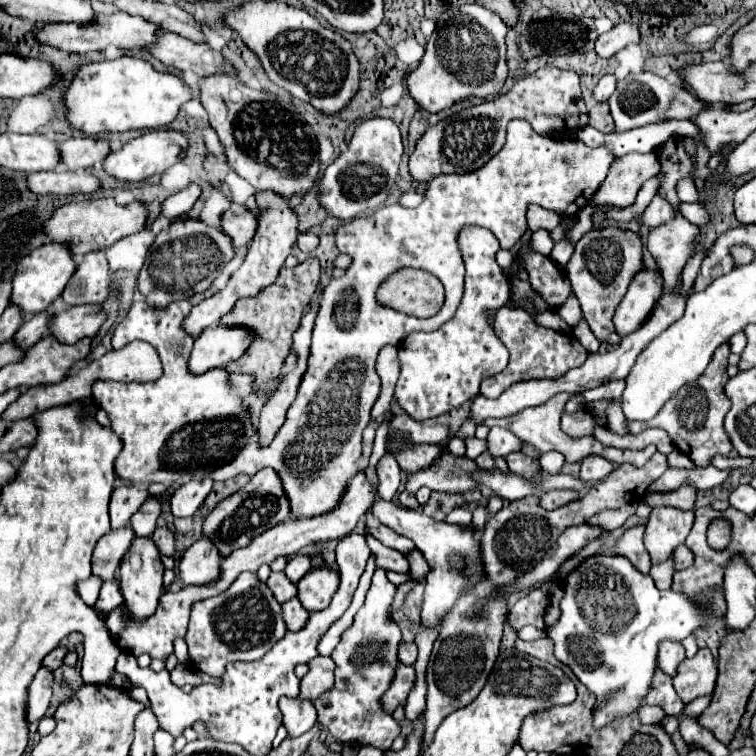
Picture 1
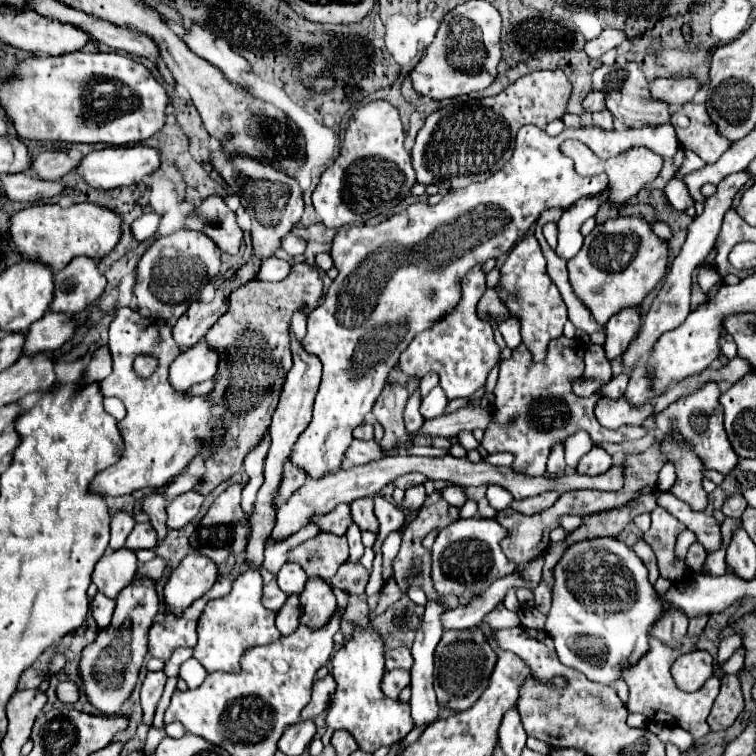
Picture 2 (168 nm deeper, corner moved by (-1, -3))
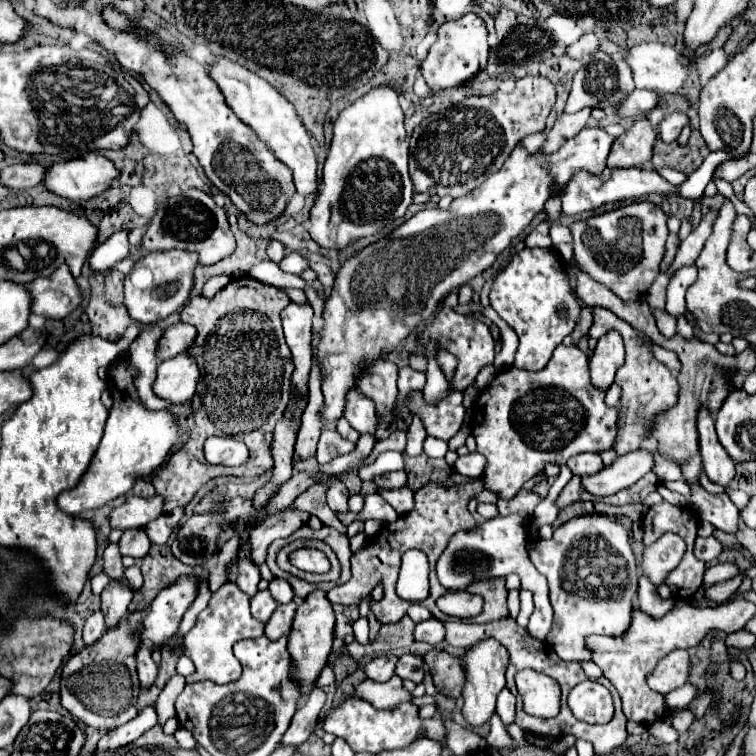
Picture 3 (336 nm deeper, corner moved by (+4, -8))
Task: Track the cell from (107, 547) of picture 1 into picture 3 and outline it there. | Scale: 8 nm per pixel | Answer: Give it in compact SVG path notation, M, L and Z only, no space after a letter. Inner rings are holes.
M109 584L101 594L101 612L105 616L107 630L115 628L127 614L129 614L129 602L133 592L125 584Z

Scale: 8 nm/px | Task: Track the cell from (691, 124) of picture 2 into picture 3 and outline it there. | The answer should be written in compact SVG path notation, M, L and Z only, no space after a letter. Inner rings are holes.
M669 114L665 116L665 120L659 124L659 138L665 142L665 144L671 144L673 140L679 138L679 130L683 130L683 126L689 122L687 114Z

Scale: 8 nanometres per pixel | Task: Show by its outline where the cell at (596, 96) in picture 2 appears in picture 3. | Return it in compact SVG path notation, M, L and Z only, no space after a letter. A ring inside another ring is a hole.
M583 108L583 110L579 110L579 112L575 112L575 114L561 114L559 118L557 118L557 122L553 124L553 128L547 132L547 138L545 138L545 144L543 144L543 148L541 148L541 152L547 156L547 154L553 154L553 152L557 152L569 138L573 138L575 134L579 134L583 128L585 128L585 124L587 124L587 120L589 120L589 112L591 112L591 108Z

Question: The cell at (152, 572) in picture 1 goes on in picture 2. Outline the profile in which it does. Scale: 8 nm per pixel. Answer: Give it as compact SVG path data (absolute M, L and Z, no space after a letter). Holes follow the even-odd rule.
M136 573L134 581L120 591L116 597L116 609L112 623L98 631L98 637L92 645L88 645L82 653L80 661L80 675L84 679L86 695L90 703L102 713L118 713L122 703L134 691L138 681L140 665L146 657L146 643L148 643L148 629L152 627L154 617L158 615L158 593L156 581L148 575Z

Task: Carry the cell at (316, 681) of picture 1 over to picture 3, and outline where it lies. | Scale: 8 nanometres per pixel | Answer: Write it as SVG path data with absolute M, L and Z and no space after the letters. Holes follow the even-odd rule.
M315 688L307 696L305 704L295 712L295 716L291 720L291 726L287 728L285 736L281 738L281 744L299 748L311 736L311 732L315 730L317 716L319 716L323 704L325 704L325 692L321 688Z

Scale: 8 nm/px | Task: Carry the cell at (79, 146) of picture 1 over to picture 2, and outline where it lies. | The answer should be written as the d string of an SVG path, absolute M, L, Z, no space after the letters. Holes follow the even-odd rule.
M44 151L34 159L30 173L40 179L58 181L66 173L74 171L78 165L80 165L80 157L72 157L66 151Z

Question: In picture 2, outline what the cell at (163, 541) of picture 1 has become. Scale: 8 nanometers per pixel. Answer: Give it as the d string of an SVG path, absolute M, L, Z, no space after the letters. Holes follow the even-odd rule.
M148 495L144 497L142 509L150 515L150 523L158 533L158 543L162 543L168 535L168 527L166 527L166 499L162 495Z

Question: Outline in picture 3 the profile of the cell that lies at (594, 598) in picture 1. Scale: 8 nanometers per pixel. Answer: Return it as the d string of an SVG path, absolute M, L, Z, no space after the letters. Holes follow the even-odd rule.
M593 512L561 524L551 540L541 540L537 548L531 550L531 562L549 582L549 600L555 616L545 642L551 644L561 660L589 660L589 652L585 652L585 636L589 634L621 636L621 632L625 632L637 592L637 562L629 546L629 530L617 518Z

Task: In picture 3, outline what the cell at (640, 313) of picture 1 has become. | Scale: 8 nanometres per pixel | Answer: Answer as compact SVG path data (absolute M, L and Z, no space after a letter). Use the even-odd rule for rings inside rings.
M607 332L597 342L593 356L589 358L589 376L591 384L597 390L607 390L613 384L615 372L625 362L625 348L619 332Z

